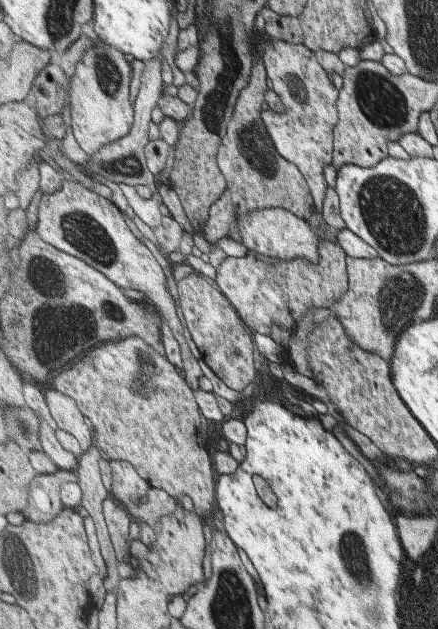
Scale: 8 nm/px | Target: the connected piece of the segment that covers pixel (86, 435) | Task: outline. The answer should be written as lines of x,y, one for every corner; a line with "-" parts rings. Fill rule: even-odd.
56,389
48,390
45,396
59,428
74,435
81,443
82,449
89,450
95,442
95,436
92,436
94,431
86,423
86,415
78,409
78,403
69,395
64,395

